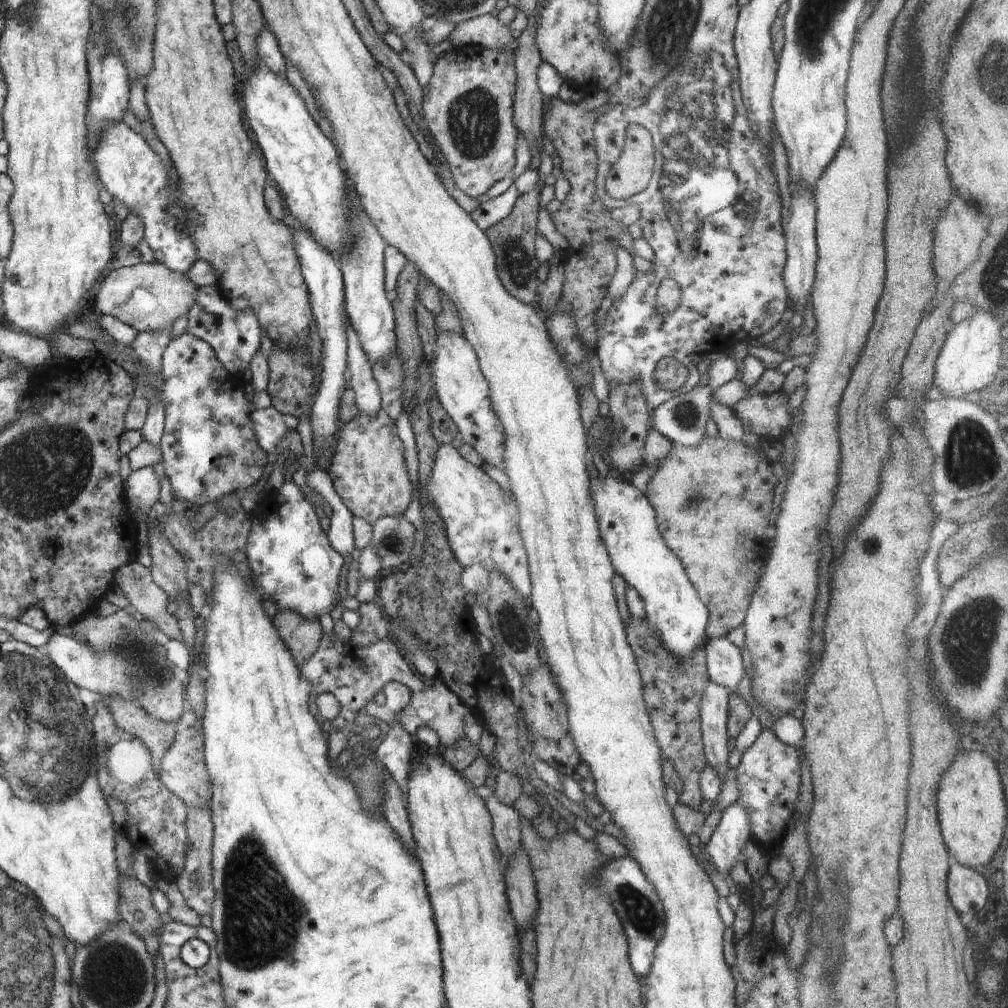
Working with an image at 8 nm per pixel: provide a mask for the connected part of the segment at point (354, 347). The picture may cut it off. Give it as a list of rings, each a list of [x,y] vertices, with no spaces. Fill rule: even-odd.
[[[348,320],[345,333],[347,334],[348,387],[355,392],[359,412],[374,418],[381,409],[381,392],[374,380],[372,365]]]

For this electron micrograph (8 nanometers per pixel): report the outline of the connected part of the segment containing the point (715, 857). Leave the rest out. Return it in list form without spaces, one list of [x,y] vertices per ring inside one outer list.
[[[738,802],[728,806],[722,813],[721,822],[711,832],[706,842],[713,871],[725,879],[739,860],[739,854],[752,834],[749,814]]]

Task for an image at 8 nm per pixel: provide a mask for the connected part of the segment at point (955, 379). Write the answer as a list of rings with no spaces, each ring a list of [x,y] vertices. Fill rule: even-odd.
[[[980,308],[975,310],[969,319],[955,324],[949,330],[935,360],[933,383],[942,390],[944,397],[960,399],[969,392],[983,392],[992,386],[996,373],[1002,367],[1001,343],[1005,340],[1000,335],[1000,329],[1003,326],[991,312]]]

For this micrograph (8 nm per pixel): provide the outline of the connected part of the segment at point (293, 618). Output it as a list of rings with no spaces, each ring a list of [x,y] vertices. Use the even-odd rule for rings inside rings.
[[[290,609],[276,613],[271,621],[300,669],[316,652],[322,640],[323,631],[320,621],[318,619],[310,621]]]

